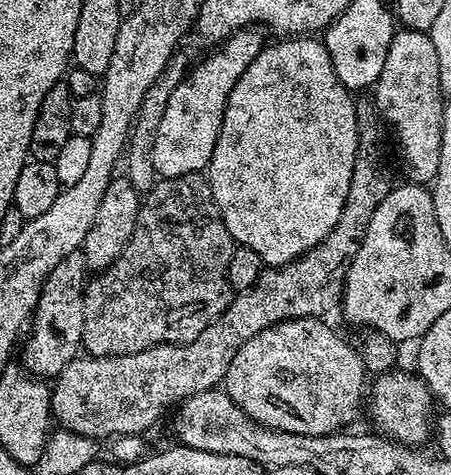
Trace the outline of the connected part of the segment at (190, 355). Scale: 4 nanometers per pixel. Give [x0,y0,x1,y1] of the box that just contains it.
[51,101,395,440]

